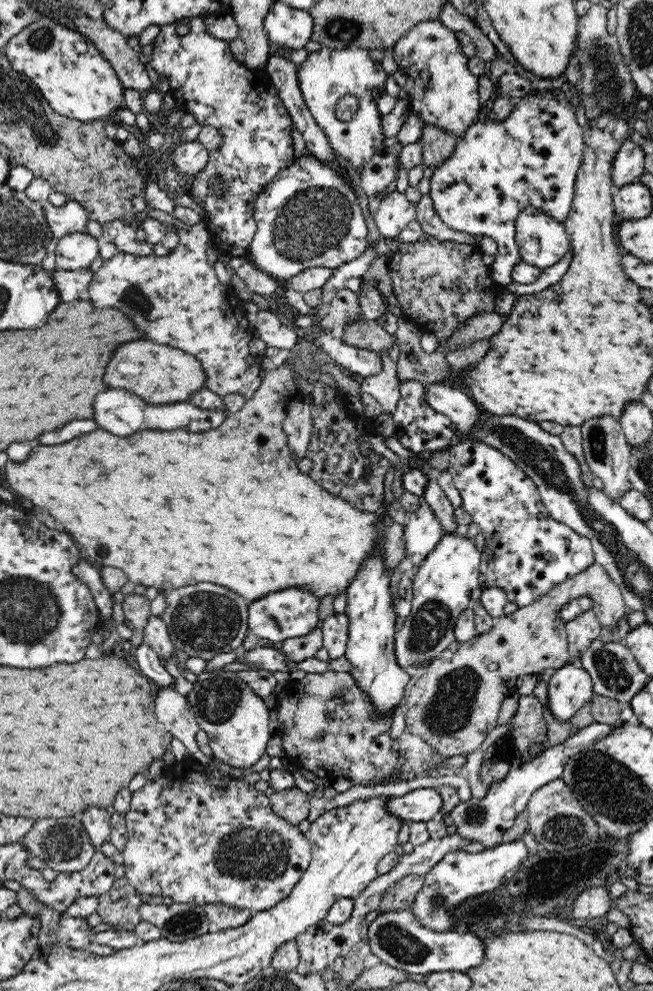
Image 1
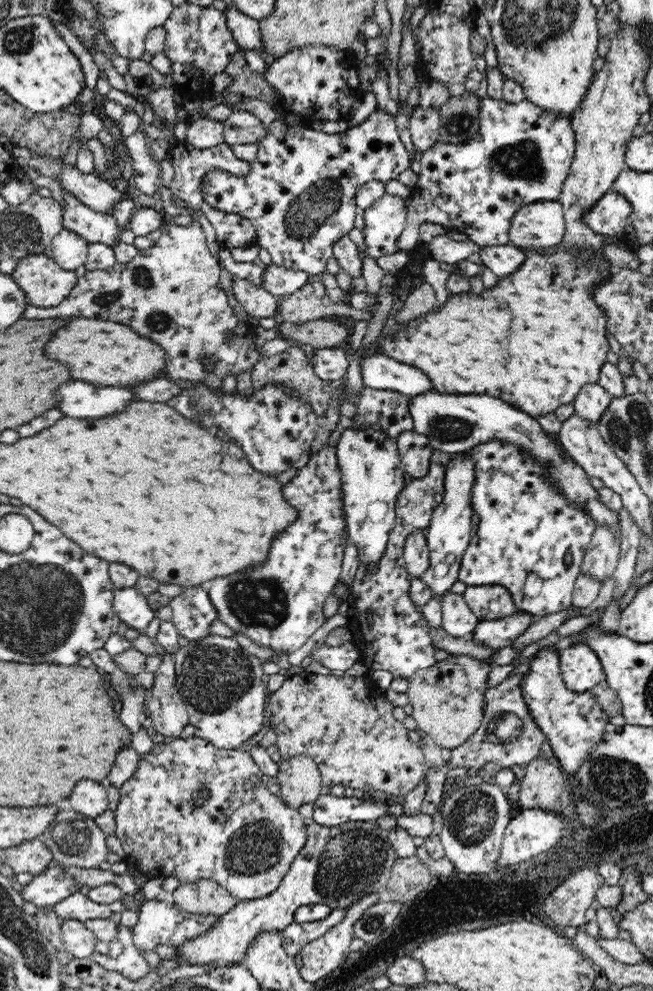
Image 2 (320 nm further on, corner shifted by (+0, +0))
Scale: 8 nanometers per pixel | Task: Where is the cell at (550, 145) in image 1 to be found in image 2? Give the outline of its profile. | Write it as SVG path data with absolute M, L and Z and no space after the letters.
M485 97L480 101L480 116L479 116L479 129L476 136L468 142L460 144L448 144L440 140L436 141L428 150L424 150L421 158L421 171L418 173L418 180L411 188L411 202L410 208L407 208L407 222L404 234L398 238L398 249L400 251L410 251L412 247L418 246L419 227L424 222L442 225L451 230L458 230L467 240L472 241L479 247L490 247L497 245L509 245L510 236L509 229L511 228L512 220L520 208L526 204L538 202L540 200L557 200L562 192L566 177L568 176L572 159L575 154L576 141L574 140L573 122L574 116L558 117L554 113L544 111L544 109L534 105L534 103L524 99L519 103L508 103L503 98L496 100L495 98Z

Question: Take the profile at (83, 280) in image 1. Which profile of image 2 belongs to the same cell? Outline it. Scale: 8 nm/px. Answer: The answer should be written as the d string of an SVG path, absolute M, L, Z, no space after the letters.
M44 253L18 258L13 272L8 276L26 293L28 305L40 308L58 306L77 282L73 271L63 270Z

